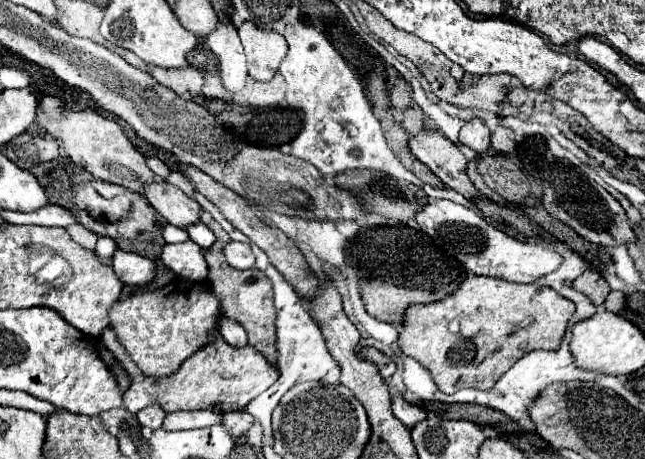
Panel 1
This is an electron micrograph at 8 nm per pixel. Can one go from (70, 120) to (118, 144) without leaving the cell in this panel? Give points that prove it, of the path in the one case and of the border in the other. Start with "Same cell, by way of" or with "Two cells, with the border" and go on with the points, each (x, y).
Same cell, by way of (93, 142)

